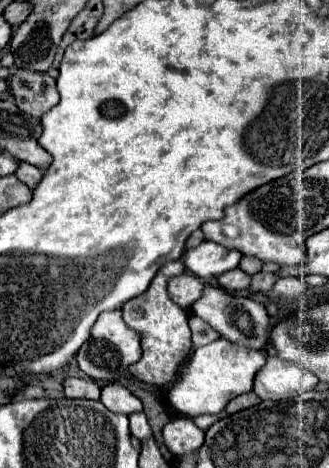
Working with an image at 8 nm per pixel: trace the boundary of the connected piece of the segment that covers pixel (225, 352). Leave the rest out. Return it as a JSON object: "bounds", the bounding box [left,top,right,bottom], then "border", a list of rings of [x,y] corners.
{"bounds":[168,338,266,418],"border":[[[218,338],[206,346],[200,346],[182,366],[178,380],[168,392],[168,402],[180,414],[190,418],[200,414],[220,414],[232,398],[252,390],[254,376],[266,364],[266,358],[266,350],[246,350],[244,346],[226,342],[226,338]]]}

